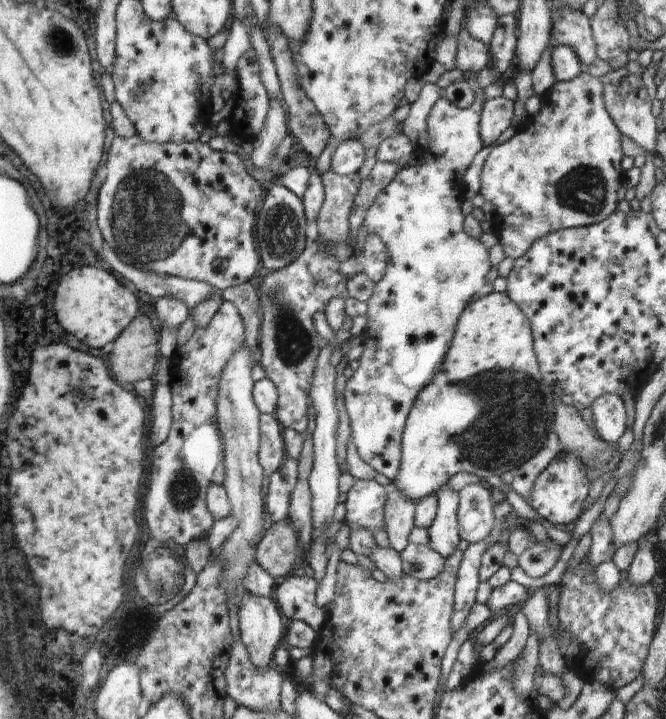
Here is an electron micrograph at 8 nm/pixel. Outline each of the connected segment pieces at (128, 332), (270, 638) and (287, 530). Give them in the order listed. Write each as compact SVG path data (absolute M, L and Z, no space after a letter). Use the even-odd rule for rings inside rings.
M138 312L134 320L116 337L113 350L108 356L109 371L114 380L124 382L124 384L134 384L144 379L152 379L156 361L160 357L159 339L159 332L152 327L148 316Z
M246 593L238 607L241 642L259 669L274 665L274 651L282 640L284 626L276 600Z
M288 517L272 523L255 548L255 562L278 581L289 576L294 567L301 564L301 557L297 534Z

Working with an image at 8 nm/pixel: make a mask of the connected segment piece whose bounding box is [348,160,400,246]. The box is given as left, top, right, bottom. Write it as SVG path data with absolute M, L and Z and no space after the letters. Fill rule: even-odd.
M377 160L372 167L370 176L361 182L348 217L349 235L351 236L350 240L353 246L355 246L358 228L364 223L366 211L370 208L377 194L390 184L390 181L399 170L400 166L394 163Z

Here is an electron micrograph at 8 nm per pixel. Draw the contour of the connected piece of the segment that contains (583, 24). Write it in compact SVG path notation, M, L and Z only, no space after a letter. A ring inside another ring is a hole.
M552 7L551 46L566 45L576 53L583 66L597 57L597 46L592 34L590 19L581 10Z

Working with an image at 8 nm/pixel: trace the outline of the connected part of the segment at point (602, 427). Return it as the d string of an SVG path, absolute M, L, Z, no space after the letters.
M603 393L591 407L597 435L609 444L616 444L627 429L627 412L621 396Z

